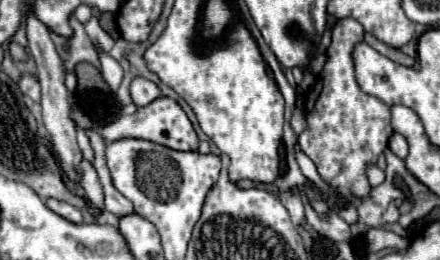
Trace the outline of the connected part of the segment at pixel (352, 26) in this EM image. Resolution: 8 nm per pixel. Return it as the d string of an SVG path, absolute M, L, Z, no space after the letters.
M340 19L332 29L326 65L312 89L306 93L308 127L304 133L300 133L298 143L302 151L316 163L320 177L332 187L332 193L326 195L310 183L304 185L304 193L308 195L314 211L324 219L330 211L344 209L352 197L370 197L372 185L368 181L366 169L376 165L378 155L388 147L388 139L392 135L390 107L364 93L356 81L352 51L360 41L364 41L364 27L356 19Z

